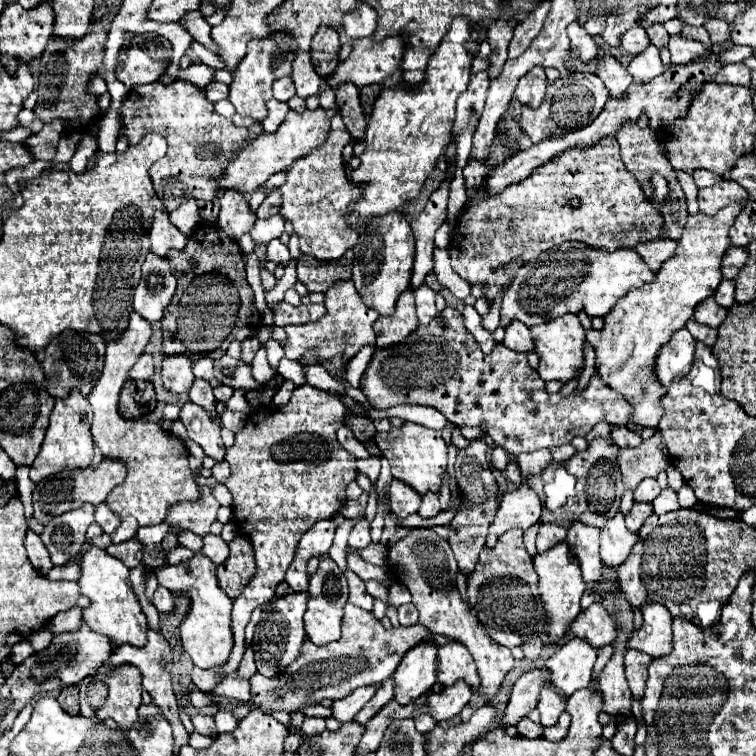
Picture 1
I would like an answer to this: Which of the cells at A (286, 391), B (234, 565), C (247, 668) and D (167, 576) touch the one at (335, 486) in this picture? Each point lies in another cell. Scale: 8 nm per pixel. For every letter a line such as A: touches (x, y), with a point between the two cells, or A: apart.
A: touches (287, 402)
B: touches (254, 560)
C: touches (241, 660)
D: touches (231, 648)

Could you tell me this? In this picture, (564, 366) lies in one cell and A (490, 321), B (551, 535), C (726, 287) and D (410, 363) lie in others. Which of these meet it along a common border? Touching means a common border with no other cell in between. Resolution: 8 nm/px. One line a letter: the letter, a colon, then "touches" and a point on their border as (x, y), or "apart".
A: apart
B: apart
C: apart
D: touches (539, 376)

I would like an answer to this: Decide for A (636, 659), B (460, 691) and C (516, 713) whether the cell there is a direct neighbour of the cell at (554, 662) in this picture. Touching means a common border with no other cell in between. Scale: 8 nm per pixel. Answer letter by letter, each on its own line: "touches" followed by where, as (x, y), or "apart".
A: apart
B: apart
C: touches (548, 676)

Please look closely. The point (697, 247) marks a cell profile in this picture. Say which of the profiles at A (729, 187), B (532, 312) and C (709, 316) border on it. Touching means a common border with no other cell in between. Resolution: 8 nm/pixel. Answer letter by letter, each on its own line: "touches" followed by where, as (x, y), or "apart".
A: touches (720, 209)
B: touches (630, 291)
C: touches (699, 304)

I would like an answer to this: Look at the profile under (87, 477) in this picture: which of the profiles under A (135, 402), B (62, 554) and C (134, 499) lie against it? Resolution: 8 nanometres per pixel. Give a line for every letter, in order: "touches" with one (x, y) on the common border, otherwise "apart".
A: apart
B: touches (69, 511)
C: touches (125, 474)

